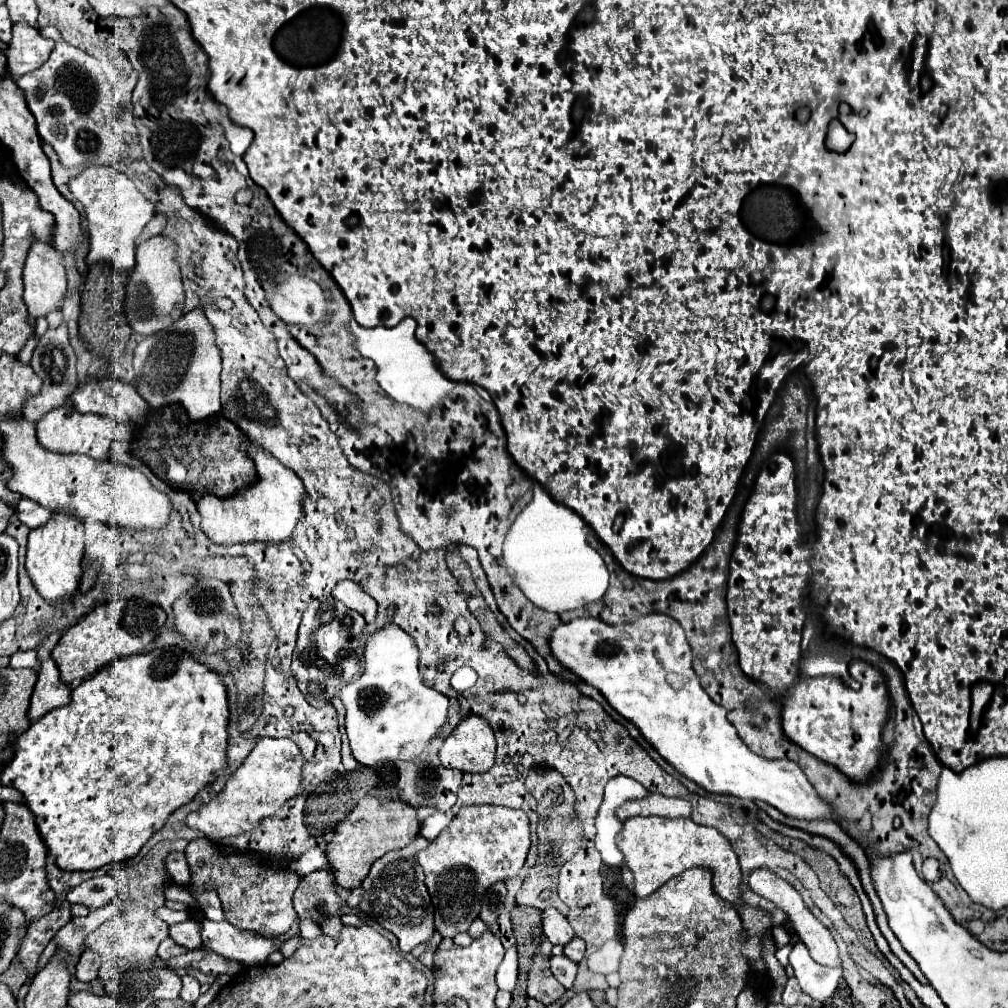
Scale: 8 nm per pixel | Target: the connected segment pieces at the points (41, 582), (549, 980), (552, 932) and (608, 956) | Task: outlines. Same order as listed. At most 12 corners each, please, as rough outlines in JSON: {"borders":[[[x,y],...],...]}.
{"borders":[[[53,513],[29,533],[25,569],[47,603],[73,599],[83,523]],[[537,951],[527,975],[527,995],[555,1003],[565,987],[549,971],[549,957]],[[557,909],[541,913],[543,933],[553,945],[565,945],[575,935]],[[611,939],[589,957],[589,969],[617,971],[621,941]]]}

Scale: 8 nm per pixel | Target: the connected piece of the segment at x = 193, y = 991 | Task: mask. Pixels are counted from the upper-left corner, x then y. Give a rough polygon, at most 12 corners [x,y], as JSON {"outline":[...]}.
{"outline":[[191,975],[183,977],[183,1001],[197,1001],[199,981]]}

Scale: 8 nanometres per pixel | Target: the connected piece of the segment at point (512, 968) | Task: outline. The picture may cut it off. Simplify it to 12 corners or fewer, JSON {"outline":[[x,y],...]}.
{"outline":[[511,947],[497,969],[499,989],[517,983],[517,949]]}

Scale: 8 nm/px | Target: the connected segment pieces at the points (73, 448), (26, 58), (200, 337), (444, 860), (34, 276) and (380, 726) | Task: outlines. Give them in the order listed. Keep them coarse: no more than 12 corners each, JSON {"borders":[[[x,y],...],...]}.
{"borders":[[[73,405],[37,423],[37,441],[55,453],[109,461],[115,423]],[[27,23],[13,25],[7,71],[13,79],[41,67],[55,43]],[[193,309],[135,349],[149,407],[221,411],[221,355]],[[463,807],[417,853],[435,929],[467,931],[479,897],[527,859],[529,819]],[[33,243],[23,301],[33,319],[61,309],[63,255]],[[367,637],[341,689],[353,757],[415,761],[449,699],[417,671],[413,639]]]}

